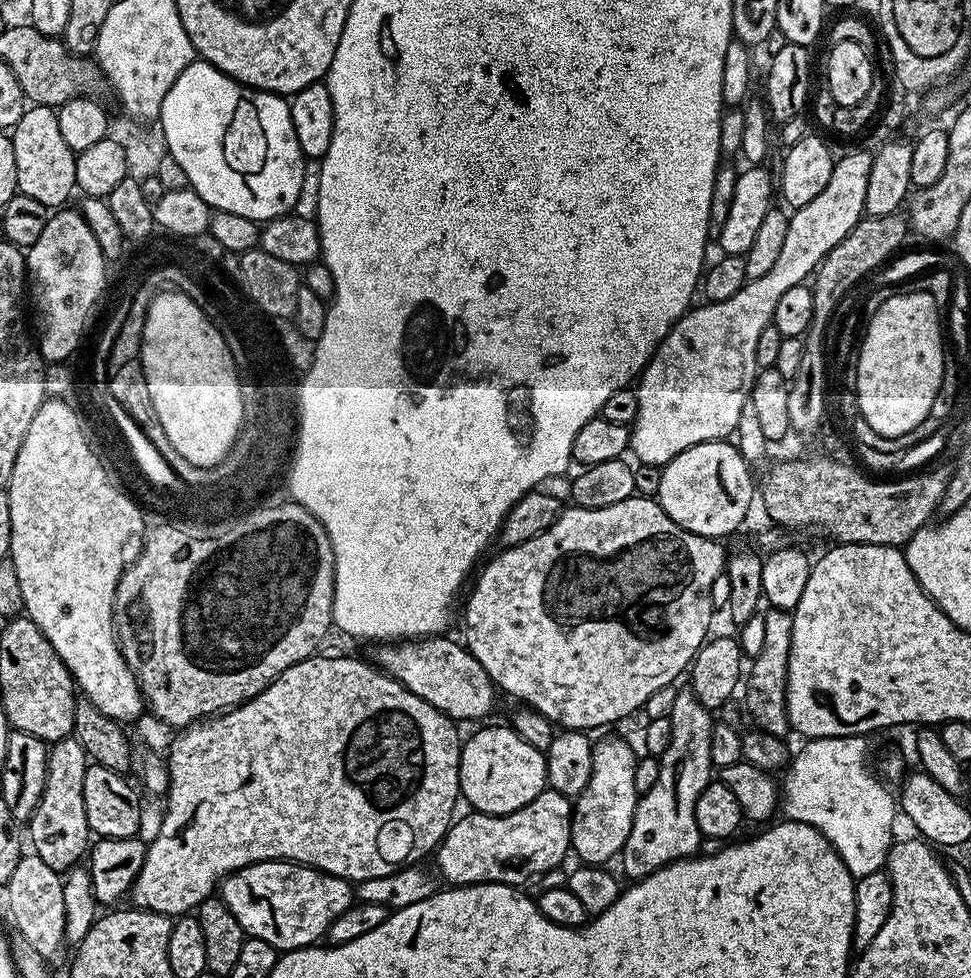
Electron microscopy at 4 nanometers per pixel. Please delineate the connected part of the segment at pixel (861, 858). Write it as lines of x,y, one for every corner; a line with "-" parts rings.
862,736
809,739
801,746
800,753
791,757
790,767
786,772
788,777
784,784
782,780
783,819
814,826
814,830
818,830
835,846
837,854
853,878
874,874
885,867
894,843
892,827
896,824
896,816
898,817
897,797
888,793
887,783
880,784
879,775
872,776
872,768
868,765
868,742

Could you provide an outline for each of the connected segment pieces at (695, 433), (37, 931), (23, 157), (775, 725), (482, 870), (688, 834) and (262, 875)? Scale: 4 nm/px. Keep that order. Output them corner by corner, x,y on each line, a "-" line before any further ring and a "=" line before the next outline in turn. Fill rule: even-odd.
868,150
855,151
846,153
841,160
839,157
832,165
830,182
826,182
825,188
811,202
806,202
806,206
795,209
789,215
786,243
782,246
782,254
778,254
773,268
768,273
762,274
762,278
758,278
757,280
749,280
742,290
738,290
738,294
734,294
734,298
726,298
726,302
704,302
701,303
701,308
693,307
691,310
685,312
677,324
664,335
663,342
653,352
652,359
648,361
643,372
640,373
638,383
635,385
635,390
638,394
638,418
630,426
630,452
631,455
634,454
637,456
635,459
639,463
663,466
672,461
678,454
682,454
682,450
686,450
690,446
698,446
702,442
710,442
711,440
728,440
735,433
736,427
738,426
738,418
742,418
742,406
746,406
746,402
751,397
752,387
756,381
758,371
756,366
758,338
762,334
762,330
766,330
766,326
772,323
774,306
778,306
778,301
782,299
782,294
786,294
786,290
790,290
790,286
798,286
799,284
805,283
815,273
816,269
819,268
821,262
827,258
830,250
834,250
834,246
838,246
838,242
842,242
842,238
846,238
846,234
850,234
850,230
854,230
854,226
865,215
866,182
870,178
870,166
872,165
873,153
=
24,854
21,855
14,874
10,874
10,882
6,887
10,890
8,901
10,911
14,914
16,928
22,930
22,934
36,947
38,954
42,954
45,958
58,955
60,947
65,947
66,944
64,939
66,910
64,909
64,882
61,873
50,870
50,866
46,866
46,862
42,862
42,858
38,858
35,854
=
32,106
22,114
22,118
17,122
16,127
11,129
12,145
14,146
14,163
18,166
18,182
16,187
19,195
29,196
42,202
49,210
59,209
68,199
71,198
72,192
77,191
76,186
76,158
77,153
66,146
62,138
62,129
58,127
58,118
56,117
57,109
52,106
=
768,608
763,613
766,631
762,633
762,651
751,657
752,669
747,669
746,683
742,688
744,704
748,707
748,716
755,727
766,734
787,737
790,732
786,690
788,689
788,667
790,666
790,646
794,634
792,612
783,612
777,608
=
545,790
538,794
526,806
514,810
505,816
491,816
485,812
469,811
469,816
461,815
449,828
444,839
435,849
435,871
448,879
452,886
467,886
470,884
510,884
524,886
527,880
543,877
545,872
554,872
561,867
564,855
570,852
571,820
573,801
560,792
=
684,686
679,689
674,698
672,707
672,734
670,746
666,746
666,754
658,757
660,769
658,770
658,782
650,786
639,797
636,809
634,810
633,825
630,828
629,837
626,838
624,848
618,855
620,862
619,871
629,877
629,881
635,882
654,874
662,866
672,864
676,860
687,860
701,851
700,843
702,837
698,830
698,822
694,818
694,806
698,806
698,794
706,790
714,776
714,769
710,762
710,734
714,723
713,713
692,693
691,687
=
267,860
239,868
231,876
224,877
218,895
230,914
238,918
249,937
270,942
270,946
281,953
292,952
296,948
310,948
323,941
334,918
338,918
338,914
345,912
354,903
354,888
349,881
328,872
319,872
307,864
293,864
291,860

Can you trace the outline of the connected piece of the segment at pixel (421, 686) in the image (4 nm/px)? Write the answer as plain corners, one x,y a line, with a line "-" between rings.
447,635
425,636
414,640
402,640
399,642
384,642
379,645
380,648
374,657
375,663
379,665
388,675
394,677
406,690
418,694
430,706
434,706
442,714
446,714
453,722
460,720
480,720
492,708
492,703
498,697
498,689
492,680
486,674
482,662
474,658
472,653
459,639
447,640

